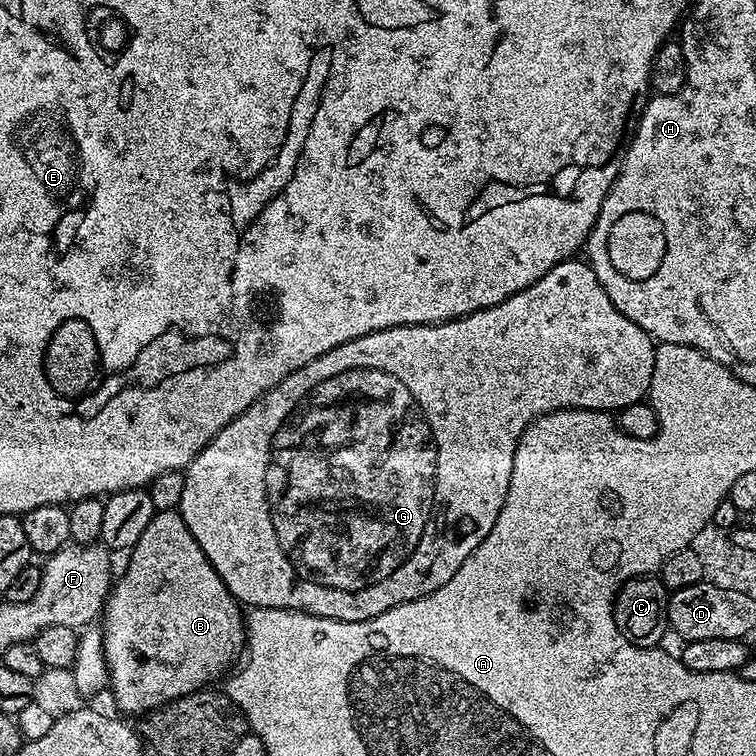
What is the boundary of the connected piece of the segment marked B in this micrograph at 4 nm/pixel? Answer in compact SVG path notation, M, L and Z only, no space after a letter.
M157 511L156 517L150 522L150 526L146 526L146 531L143 532L142 538L138 538L138 542L127 553L127 556L128 565L125 566L124 573L121 576L119 573L115 577L112 591L108 594L108 601L105 602L102 613L102 621L104 620L104 624L102 623L104 660L108 664L108 684L114 694L114 698L117 700L119 711L125 717L133 718L132 716L134 716L134 718L140 718L145 713L152 712L163 704L174 702L176 699L190 695L192 692L207 689L211 685L208 684L211 680L218 679L217 681L219 681L241 659L242 653L245 651L246 616L236 597L230 594L230 590L222 582L218 570L214 570L214 566L206 558L202 546L198 546L194 534L190 534L190 530L180 516L179 511Z

